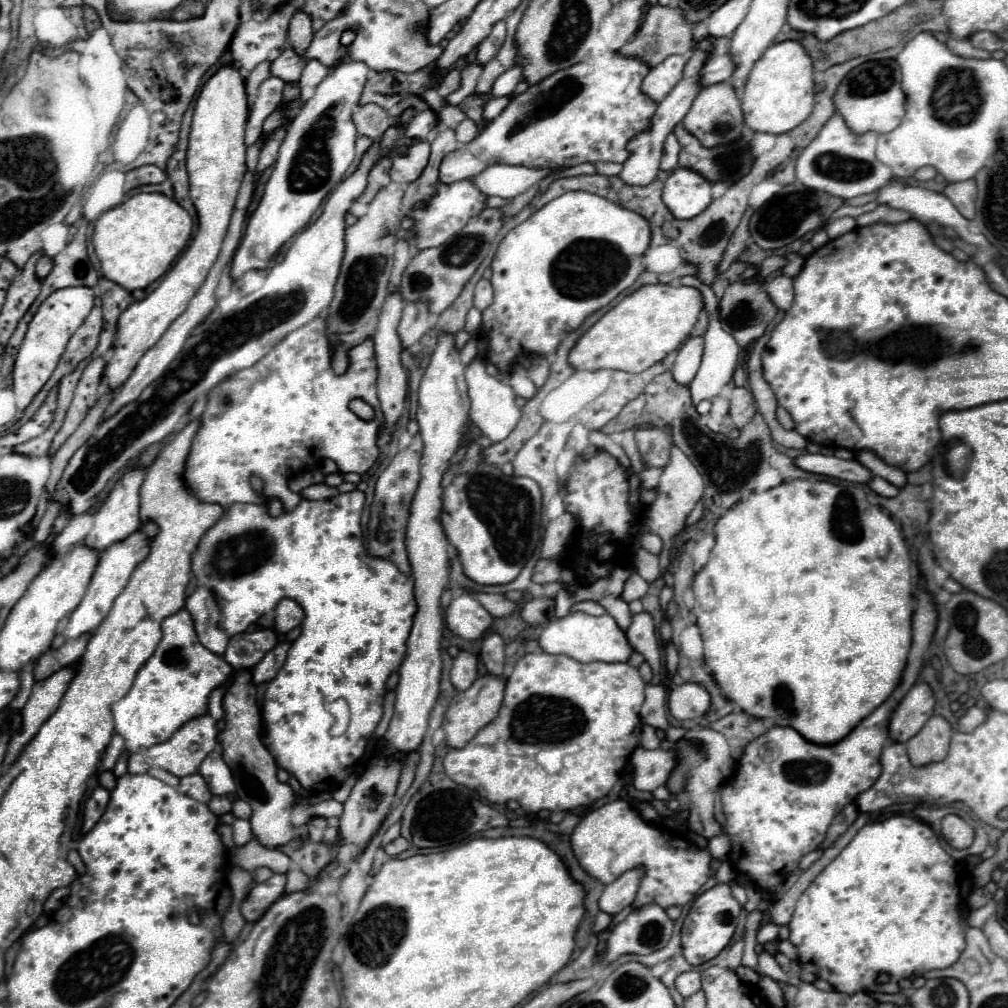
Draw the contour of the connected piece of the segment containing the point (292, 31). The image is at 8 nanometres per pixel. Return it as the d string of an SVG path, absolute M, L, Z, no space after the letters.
M296 11L290 19L290 29L288 29L288 43L298 51L306 51L306 47L312 41L312 17L304 11Z

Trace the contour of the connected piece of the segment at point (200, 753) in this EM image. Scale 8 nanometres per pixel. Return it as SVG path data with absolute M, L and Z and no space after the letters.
M226 685L214 689L210 693L210 701L208 701L208 711L200 717L194 717L190 719L188 723L184 723L168 741L164 743L156 743L152 745L148 751L146 751L146 761L148 765L152 767L160 767L160 769L166 769L170 771L172 775L176 777L186 777L186 775L192 775L198 771L200 763L204 761L204 757L218 745L218 727L216 723L223 718L223 708L222 708L222 699L226 693Z

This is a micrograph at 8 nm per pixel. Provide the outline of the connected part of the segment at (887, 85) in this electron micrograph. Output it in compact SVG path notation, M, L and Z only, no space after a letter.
M894 59L884 61L866 61L860 67L852 69L844 81L838 85L834 95L834 107L846 121L852 133L862 135L868 131L890 133L898 127L904 115L904 95L900 89L900 67Z

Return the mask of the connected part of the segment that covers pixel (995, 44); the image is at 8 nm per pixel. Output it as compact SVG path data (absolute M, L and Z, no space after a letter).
M978 31L978 33L970 35L968 41L970 41L974 47L986 49L986 51L996 51L996 49L1002 49L1002 47L1004 47L1004 41L998 39L998 37L996 37L994 33L990 33L990 31Z

